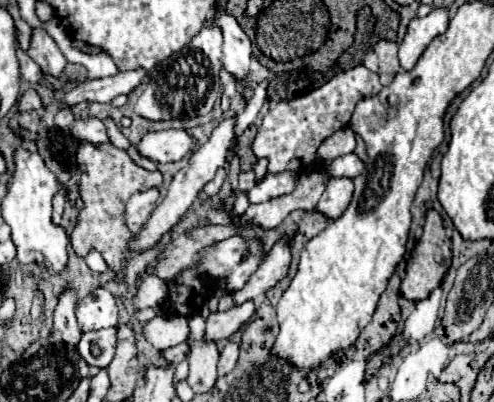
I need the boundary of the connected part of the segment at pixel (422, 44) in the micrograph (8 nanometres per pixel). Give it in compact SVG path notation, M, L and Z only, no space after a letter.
M435 8L425 18L413 18L409 22L409 28L407 28L407 34L405 34L403 42L399 44L401 68L403 70L413 70L413 66L419 60L419 56L427 48L427 44L435 36L443 34L447 30L447 24L449 24L447 8Z

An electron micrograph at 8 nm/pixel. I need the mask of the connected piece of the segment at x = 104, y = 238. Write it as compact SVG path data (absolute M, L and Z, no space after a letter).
M109 142L103 144L81 144L77 150L77 166L81 170L79 194L83 200L83 210L79 212L77 226L71 234L71 246L79 256L87 256L89 250L99 250L109 268L121 270L127 262L127 240L131 238L125 224L125 202L131 194L149 190L163 184L161 172L149 172L137 166L125 150L115 148Z

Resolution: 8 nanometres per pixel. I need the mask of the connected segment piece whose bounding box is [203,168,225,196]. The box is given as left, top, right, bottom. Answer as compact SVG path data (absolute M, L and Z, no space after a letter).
M219 168L217 170L217 174L215 174L215 178L203 188L203 192L207 194L207 196L213 196L213 194L217 194L219 190L221 190L221 184L223 184L223 180L225 180L225 168Z

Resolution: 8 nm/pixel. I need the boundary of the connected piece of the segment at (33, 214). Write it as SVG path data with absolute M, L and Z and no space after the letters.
M17 150L15 152L15 174L9 182L9 192L3 198L3 220L11 226L11 236L13 242L17 246L17 260L19 264L39 264L43 270L47 270L49 274L59 274L65 270L67 266L67 246L69 246L69 236L67 232L53 224L51 220L51 200L59 190L59 182L57 178L47 170L45 162L41 160L39 154L31 154L29 150Z

